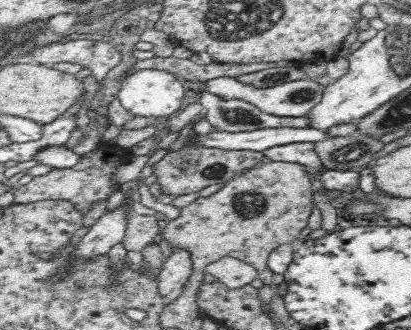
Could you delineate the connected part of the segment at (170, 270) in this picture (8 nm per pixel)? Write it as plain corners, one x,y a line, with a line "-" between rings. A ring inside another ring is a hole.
177,249
158,271
157,288
164,299
164,306
178,299
182,287
186,285
193,273
193,263
189,253
183,249

